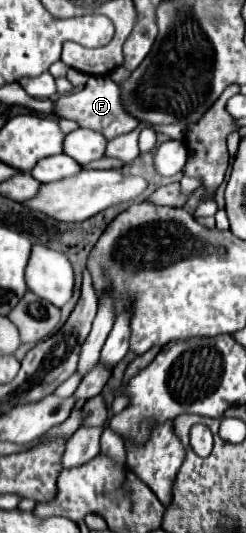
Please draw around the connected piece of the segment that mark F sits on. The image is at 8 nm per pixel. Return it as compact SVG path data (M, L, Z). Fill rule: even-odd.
M108 75L90 77L82 91L58 97L58 99L54 99L54 103L56 103L56 111L54 111L56 117L74 119L76 123L80 123L80 127L88 127L88 129L100 131L106 139L112 139L112 137L122 135L122 133L130 133L140 123L138 119L134 119L122 107L122 91L118 91L118 85Z

